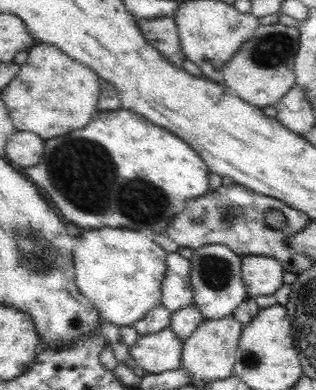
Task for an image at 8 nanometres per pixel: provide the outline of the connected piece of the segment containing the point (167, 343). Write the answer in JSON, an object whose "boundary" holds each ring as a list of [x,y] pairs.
{"boundary":[[[170,328],[139,336],[131,347],[131,355],[148,374],[174,371],[181,367],[183,341]]]}

